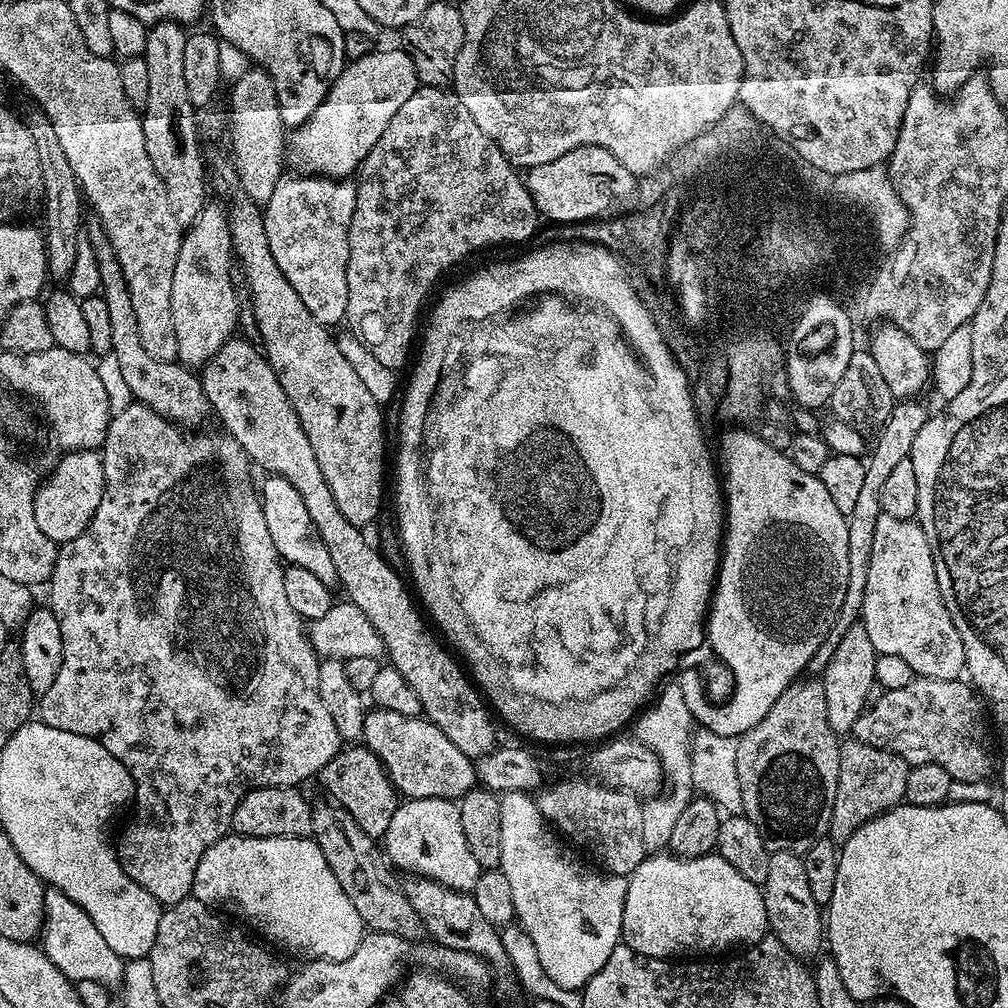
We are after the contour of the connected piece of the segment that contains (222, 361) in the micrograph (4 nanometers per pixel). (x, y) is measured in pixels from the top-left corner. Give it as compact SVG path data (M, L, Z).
M239 338L230 339L220 347L218 354L211 356L202 365L199 377L208 399L209 409L224 423L223 431L234 437L238 446L242 446L242 450L255 467L257 464L258 467L265 468L265 473L286 478L298 490L298 494L302 494L302 500L306 502L306 510L309 511L310 518L314 518L314 526L322 542L326 542L326 550L330 550L334 570L338 570L340 575L339 587L348 591L347 599L354 606L358 606L358 610L362 610L362 614L366 614L366 618L370 618L370 622L378 630L378 634L384 640L387 659L392 659L389 660L391 667L396 668L402 674L402 678L410 682L414 694L418 694L421 713L431 724L438 726L438 730L442 730L442 734L446 734L446 738L450 738L450 742L454 742L454 746L462 750L462 754L479 758L487 752L493 752L498 747L496 728L492 725L493 717L486 707L483 695L470 679L469 673L462 667L461 661L441 643L437 633L430 627L405 577L403 575L400 577L368 545L367 538L363 536L365 533L354 527L342 514L342 510L338 510L338 504L334 502L334 494L330 494L330 486L326 486L322 466L318 466L318 458L314 458L314 446L310 446L310 438L306 438L306 430L302 430L302 422L286 390L282 390L282 382L278 382L267 356L255 343L253 344Z

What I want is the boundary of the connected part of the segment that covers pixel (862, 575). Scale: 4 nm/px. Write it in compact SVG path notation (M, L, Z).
M919 399L901 400L896 402L889 414L888 421L881 428L874 443L870 448L870 455L867 457L864 469L866 478L862 482L862 491L858 493L858 499L854 505L854 510L850 510L848 515L848 545L850 546L850 574L846 582L846 594L842 598L842 606L838 614L832 620L830 630L813 657L807 662L805 673L812 678L821 677L826 666L830 664L831 658L842 643L842 638L852 627L861 623L862 602L866 598L866 574L870 571L870 546L874 546L874 526L878 526L878 518L882 512L882 482L886 482L886 477L897 468L898 462L909 459L912 455L914 438L918 438L918 430L926 426L930 415L929 409L926 410L920 405Z

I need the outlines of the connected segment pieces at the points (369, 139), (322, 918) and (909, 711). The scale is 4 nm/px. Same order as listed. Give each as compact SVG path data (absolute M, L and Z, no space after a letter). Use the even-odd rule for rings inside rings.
M403 47L388 48L385 52L373 50L357 60L348 60L344 69L330 86L326 98L314 110L312 116L307 117L303 124L291 129L286 140L286 160L292 164L297 173L323 176L330 180L348 178L364 163L366 154L374 150L374 142L382 138L382 130L390 126L390 118L398 114L399 108L406 103L406 98L414 94L418 87L414 62L408 57Z
M223 836L202 854L194 874L191 895L209 906L225 904L244 920L249 920L258 931L284 948L313 960L341 960L350 958L366 935L366 926L354 910L354 902L346 898L346 890L338 886L326 854L307 836Z
M916 676L909 684L898 686L898 690L887 690L883 693L884 696L877 695L874 703L865 708L858 722L854 722L851 735L870 746L878 746L882 750L898 754L909 766L937 764L951 774L953 780L962 782L988 780L991 772L992 775L994 772L994 760L992 764L992 744L988 741L988 724L984 721L986 708L971 683L964 681L963 684L962 681L960 678L943 680Z

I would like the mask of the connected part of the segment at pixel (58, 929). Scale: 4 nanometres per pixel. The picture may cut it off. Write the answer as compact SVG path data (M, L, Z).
M48 888L44 894L42 947L50 958L50 962L54 962L54 966L58 966L58 970L62 970L62 974L66 974L73 982L97 980L112 990L115 989L115 984L117 987L123 981L125 961L114 950L110 950L110 945L106 943L106 938L102 938L98 926L94 926L90 914L86 914L86 910L82 910L82 906L78 906L78 902L70 902L70 898L66 898L66 894L62 894L56 888Z

